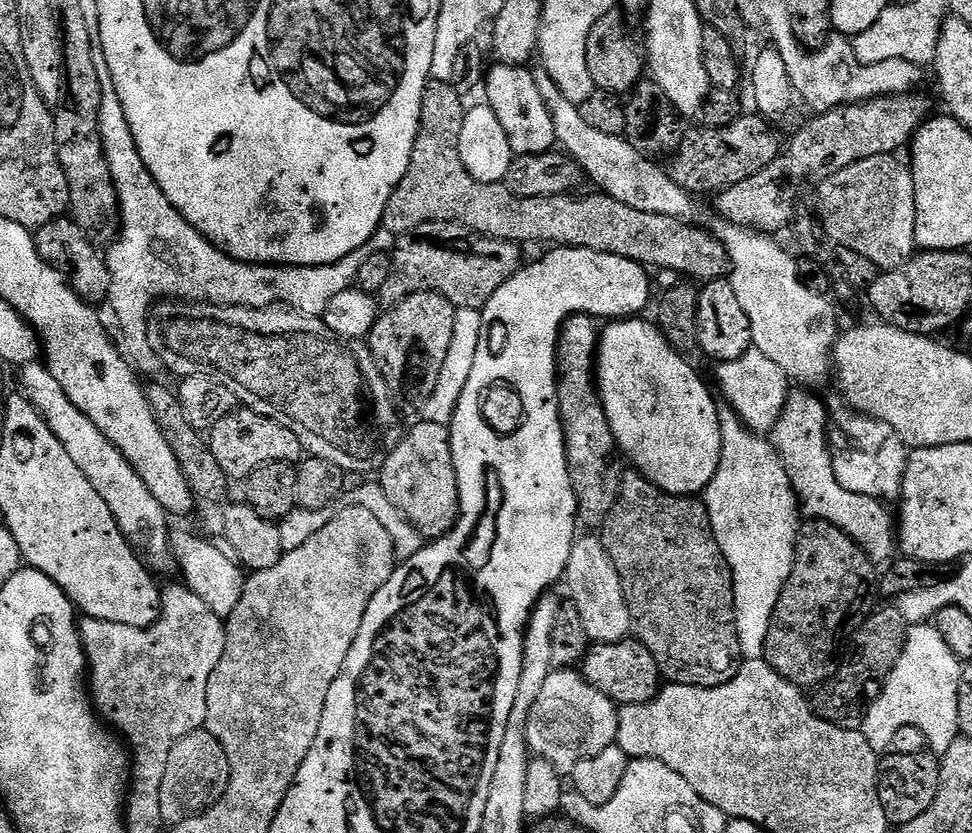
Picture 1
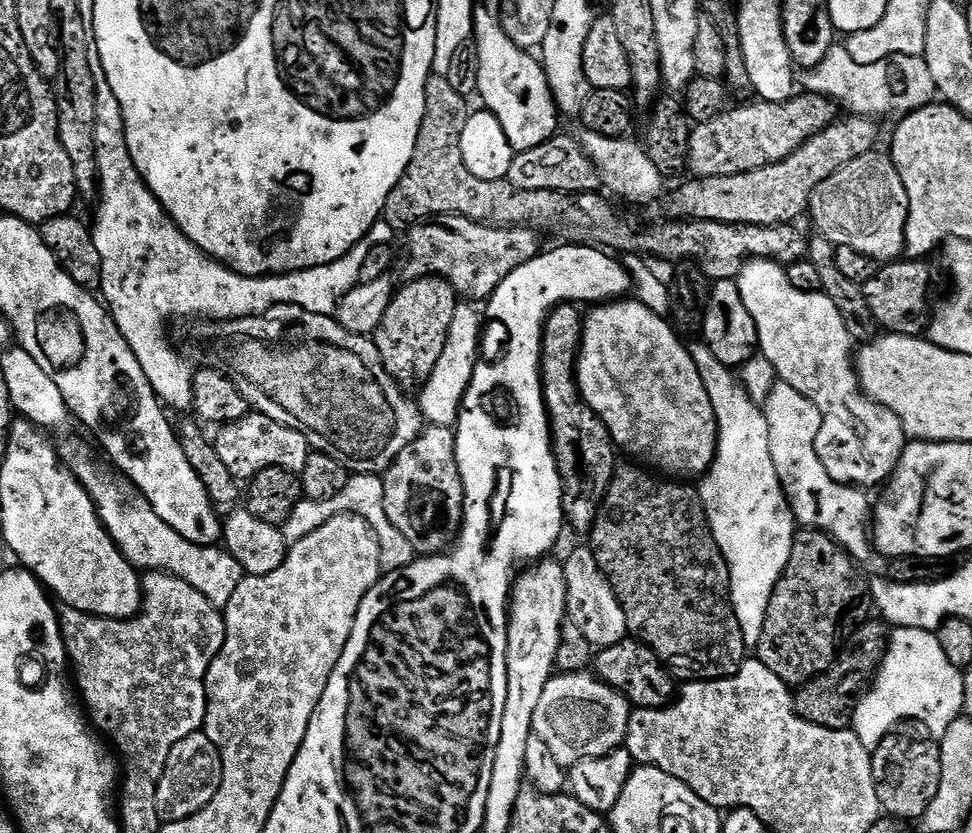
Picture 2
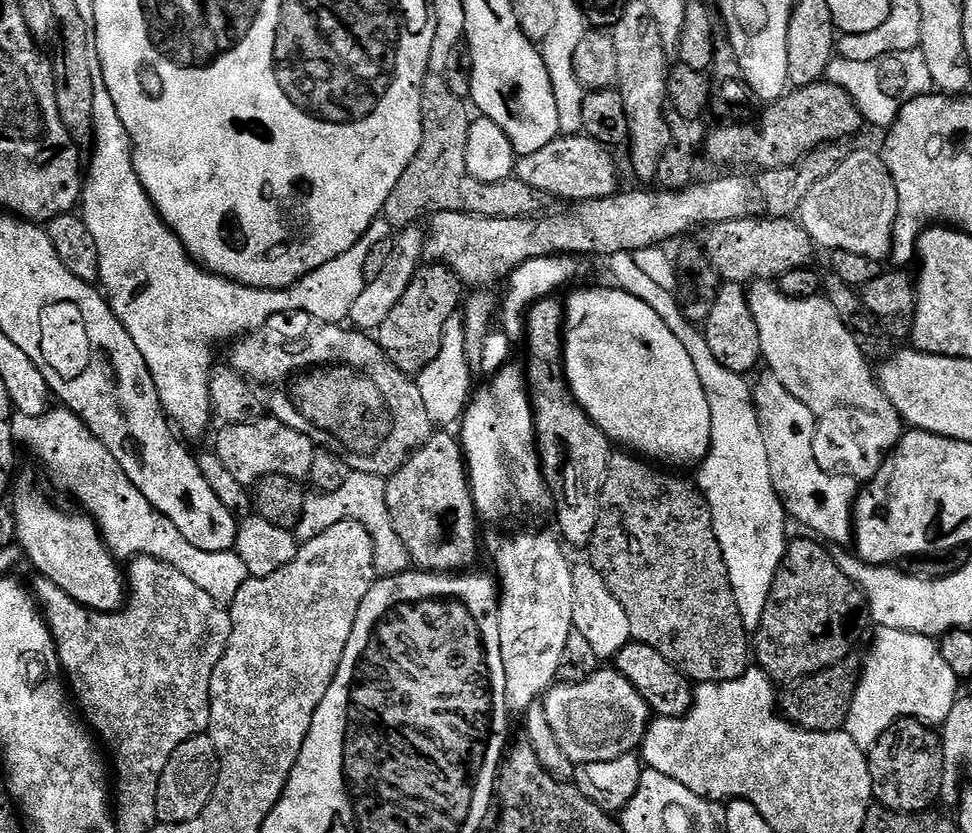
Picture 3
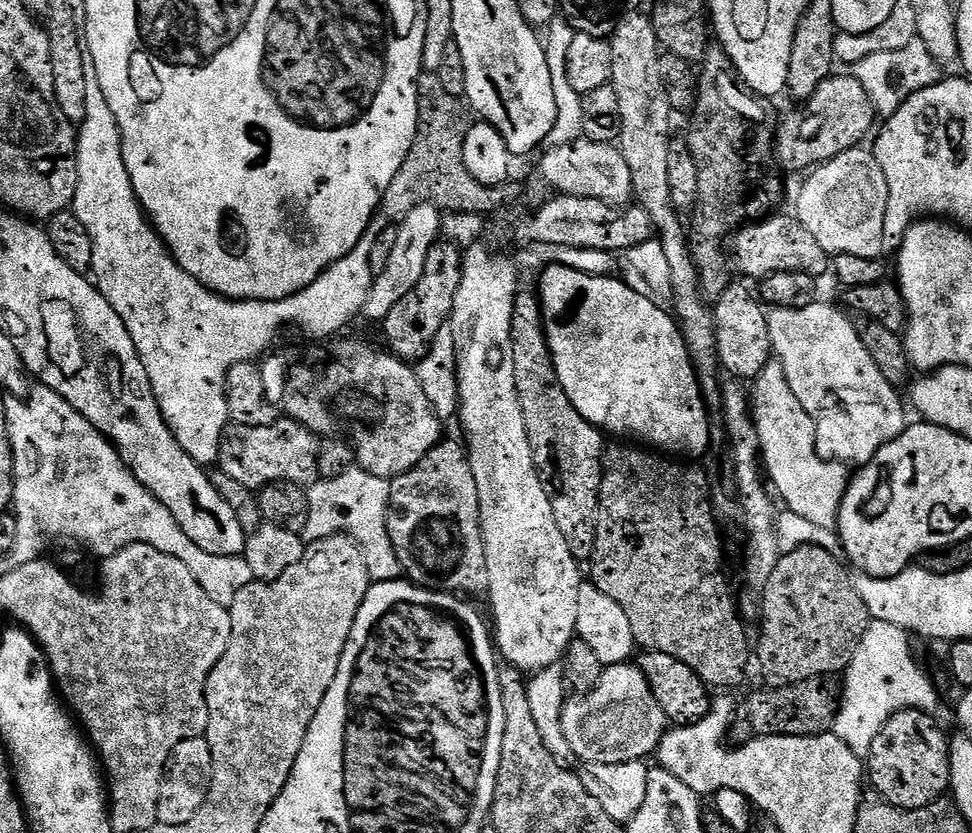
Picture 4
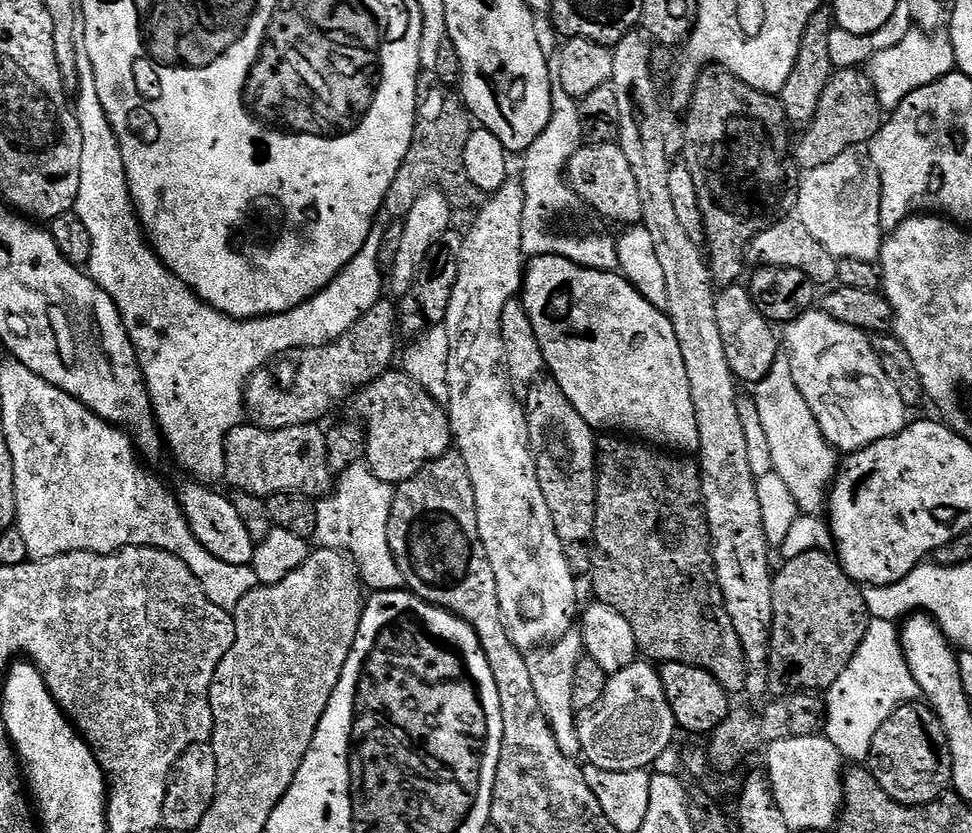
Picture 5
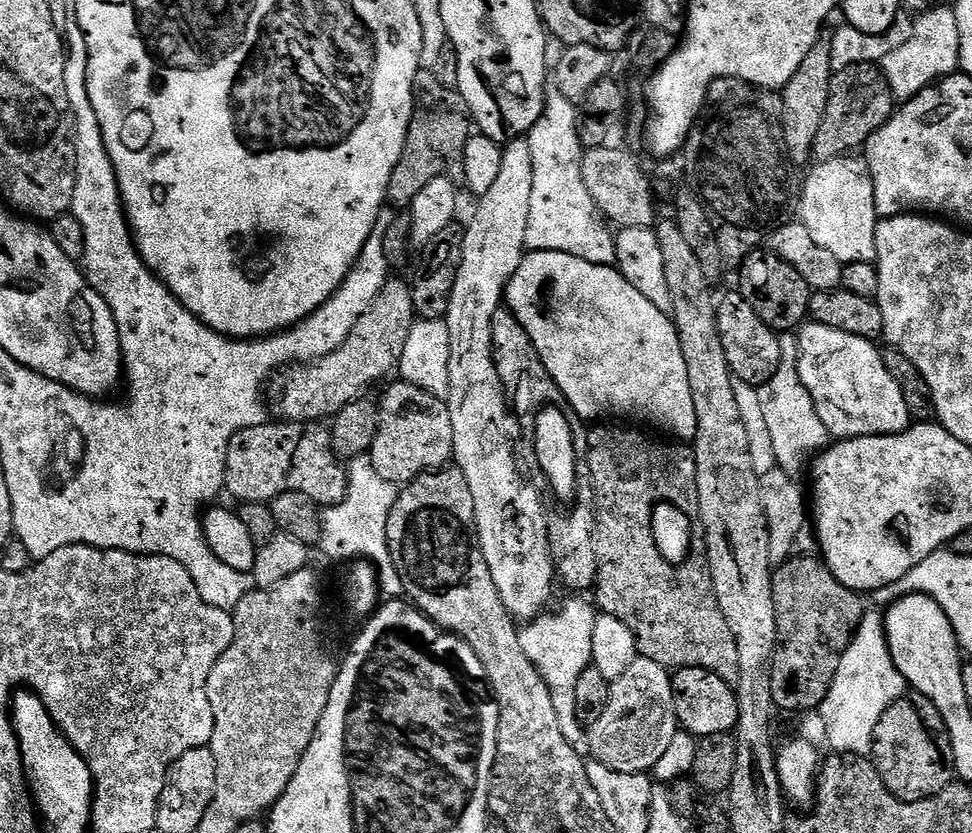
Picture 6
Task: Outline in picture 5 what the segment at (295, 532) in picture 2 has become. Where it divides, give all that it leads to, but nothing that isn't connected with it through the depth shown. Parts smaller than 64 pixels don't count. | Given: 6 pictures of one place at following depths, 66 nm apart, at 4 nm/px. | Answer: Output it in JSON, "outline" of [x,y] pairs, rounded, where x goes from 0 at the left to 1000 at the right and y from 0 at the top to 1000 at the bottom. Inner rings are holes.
{"outline":[[[371,555],[349,568],[341,589],[324,601],[325,630],[319,642],[320,652],[325,658],[353,663],[366,678],[373,705],[383,706],[379,708],[384,712],[405,711],[416,701],[399,649],[404,594],[404,582],[385,574],[378,556]]]}

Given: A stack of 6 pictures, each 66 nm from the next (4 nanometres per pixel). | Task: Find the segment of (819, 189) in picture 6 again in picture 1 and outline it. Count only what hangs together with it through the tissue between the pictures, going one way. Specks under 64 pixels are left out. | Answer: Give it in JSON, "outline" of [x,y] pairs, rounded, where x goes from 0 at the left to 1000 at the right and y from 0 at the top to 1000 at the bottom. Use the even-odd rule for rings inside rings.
{"outline":[[[921,186],[891,190],[870,199],[870,204],[862,204],[862,209],[848,212],[843,217],[844,232],[837,244],[847,282],[853,289],[856,287],[857,294],[883,300],[906,324],[928,319],[943,301],[938,209],[922,191]]]}

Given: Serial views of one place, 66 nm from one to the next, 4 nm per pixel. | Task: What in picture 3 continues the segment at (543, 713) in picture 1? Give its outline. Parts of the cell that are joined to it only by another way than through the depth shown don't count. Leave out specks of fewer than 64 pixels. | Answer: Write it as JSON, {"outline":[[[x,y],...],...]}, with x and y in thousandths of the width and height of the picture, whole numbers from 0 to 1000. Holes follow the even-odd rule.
{"outline":[[[630,800],[618,801],[616,807],[612,807],[598,821],[573,820],[564,827],[559,837],[559,845],[559,868],[564,869],[570,886],[574,886],[574,896],[578,896],[582,910],[586,910],[594,920],[607,915],[628,915],[632,910],[651,906],[662,894],[663,882],[667,880],[667,845],[660,838],[660,833],[656,833],[654,825],[644,814],[640,814],[640,809]]]}

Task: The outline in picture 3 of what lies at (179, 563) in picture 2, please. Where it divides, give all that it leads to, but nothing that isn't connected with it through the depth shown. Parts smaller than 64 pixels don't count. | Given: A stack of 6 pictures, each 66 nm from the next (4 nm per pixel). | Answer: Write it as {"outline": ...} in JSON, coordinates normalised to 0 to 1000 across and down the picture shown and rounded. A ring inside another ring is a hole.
{"outline":[[[58,487],[44,495],[41,499],[17,498],[12,505],[12,517],[15,527],[24,537],[26,533],[41,551],[41,557],[49,565],[55,583],[63,586],[66,591],[71,591],[87,610],[83,611],[102,634],[103,641],[110,651],[116,667],[128,675],[135,673],[141,667],[163,670],[167,675],[187,684],[187,689],[191,689],[191,694],[195,694],[195,699],[200,699],[200,703],[212,708],[212,713],[216,713],[216,718],[220,718],[227,727],[238,726],[247,705],[256,696],[253,675],[249,675],[249,670],[243,666],[242,661],[209,663],[204,660],[204,655],[195,655],[195,651],[191,651],[191,646],[187,646],[183,641],[183,636],[178,634],[175,622],[169,621],[147,595],[142,588],[142,583],[138,583],[138,579],[134,579],[134,574],[130,574],[130,569],[126,564],[126,559],[121,559],[117,545],[113,545],[113,540],[109,540],[109,535],[105,535],[103,527],[84,508],[82,501],[71,495],[69,490]]]}

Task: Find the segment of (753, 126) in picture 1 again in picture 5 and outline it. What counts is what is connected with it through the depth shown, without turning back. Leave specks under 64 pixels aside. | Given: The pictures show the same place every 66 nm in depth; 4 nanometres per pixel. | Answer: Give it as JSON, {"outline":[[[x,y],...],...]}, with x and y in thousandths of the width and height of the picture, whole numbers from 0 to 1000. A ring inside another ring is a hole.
{"outline":[[[880,82],[857,85],[852,102],[846,108],[846,118],[837,142],[818,169],[819,196],[824,203],[841,202],[850,194],[858,194],[867,182],[876,182],[892,174],[905,156],[907,131],[901,115],[896,91]]]}

